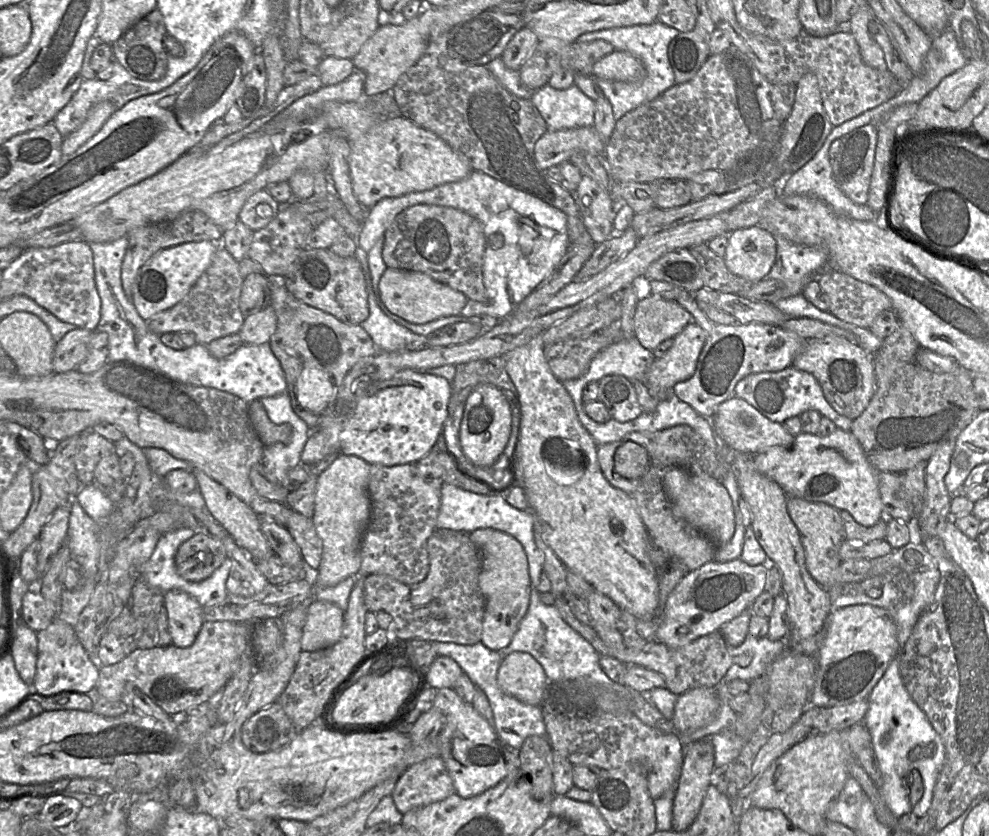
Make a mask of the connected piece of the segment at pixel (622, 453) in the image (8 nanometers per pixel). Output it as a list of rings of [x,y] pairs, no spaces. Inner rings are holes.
[[[634,442],[622,444],[615,452],[614,465],[616,472],[627,479],[642,476],[648,469],[647,450]]]

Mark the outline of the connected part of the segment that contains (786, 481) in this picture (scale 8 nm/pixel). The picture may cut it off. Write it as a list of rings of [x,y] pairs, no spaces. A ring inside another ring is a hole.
[[[836,429],[828,436],[800,433],[789,446],[774,446],[752,456],[758,472],[775,481],[788,497],[821,502],[846,510],[856,522],[870,527],[884,516],[878,473],[850,431]]]

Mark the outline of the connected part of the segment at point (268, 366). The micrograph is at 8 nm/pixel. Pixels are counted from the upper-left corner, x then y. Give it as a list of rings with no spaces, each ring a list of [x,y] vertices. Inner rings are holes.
[[[127,236],[107,243],[89,243],[93,254],[95,284],[101,300],[100,321],[94,331],[106,332],[109,338],[108,361],[128,360],[152,368],[185,384],[215,388],[234,394],[247,403],[273,397],[287,391],[284,372],[269,343],[243,345],[225,358],[213,357],[206,345],[195,344],[181,351],[165,346],[153,333],[126,296],[121,269],[128,248]]]

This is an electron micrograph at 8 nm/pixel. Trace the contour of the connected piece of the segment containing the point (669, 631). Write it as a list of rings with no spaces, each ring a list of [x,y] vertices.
[[[741,559],[711,561],[688,572],[669,594],[664,617],[655,630],[654,640],[678,648],[701,636],[720,631],[725,623],[750,609],[757,597],[766,591],[770,564],[750,566]]]

